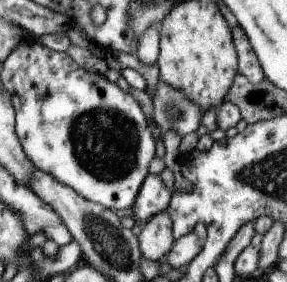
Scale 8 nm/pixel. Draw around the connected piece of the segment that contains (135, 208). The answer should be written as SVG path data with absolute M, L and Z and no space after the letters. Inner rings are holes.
M148 174L136 194L132 204L132 214L136 222L146 222L150 216L165 212L170 201L171 191L162 184L158 174Z

